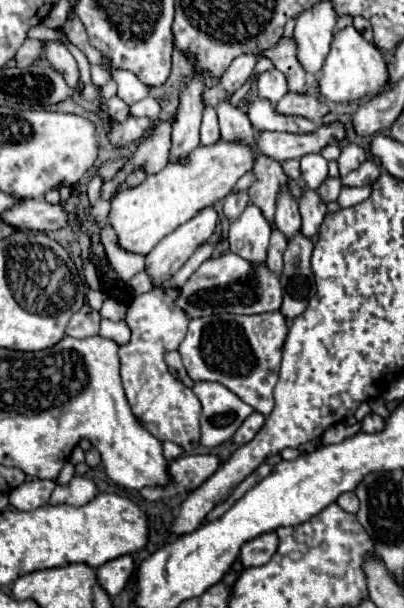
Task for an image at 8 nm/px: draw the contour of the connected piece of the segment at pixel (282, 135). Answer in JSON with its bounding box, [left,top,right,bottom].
[257,122,345,160]

